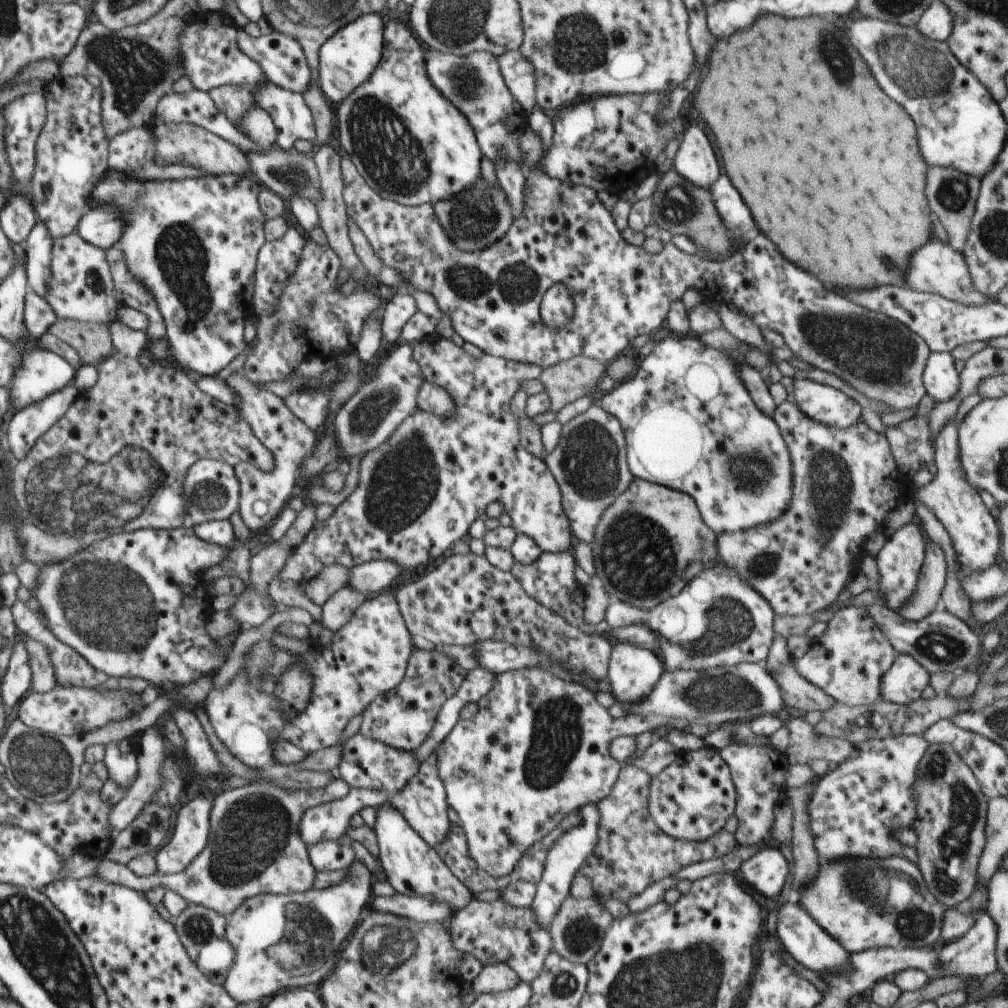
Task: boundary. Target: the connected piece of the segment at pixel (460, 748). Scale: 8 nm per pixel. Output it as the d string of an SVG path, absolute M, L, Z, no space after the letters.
M536 667L526 668L522 670L513 670L505 673L498 673L493 680L492 688L477 702L478 712L471 719L461 719L454 725L450 734L443 740L439 746L437 754L437 769L440 780L444 783L447 794L447 801L454 810L458 813L459 824L464 829L467 844L469 848L469 856L474 859L477 866L482 868L486 874L496 878L500 876L508 876L522 855L539 840L542 840L550 832L562 822L565 816L576 814L581 807L588 803L597 803L603 798L606 798L619 777L619 772L623 767L615 758L612 758L609 753L611 742L614 742L618 737L636 737L642 732L654 733L662 727L671 727L678 730L689 730L692 724L684 719L674 717L662 717L658 715L643 717L634 713L628 713L625 717L613 718L608 709L602 707L596 701L593 690L590 690L584 685L579 685L574 681L563 679L558 675L547 673L545 670L537 669Z

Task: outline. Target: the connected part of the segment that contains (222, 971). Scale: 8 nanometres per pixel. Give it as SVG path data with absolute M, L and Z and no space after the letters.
M189 904L178 916L175 924L176 932L180 937L181 943L187 950L188 956L195 962L197 966L214 982L222 985L225 981L228 969L232 966L235 950L232 948L230 941L226 938L225 928L227 925L227 917L214 912L212 909L202 905Z

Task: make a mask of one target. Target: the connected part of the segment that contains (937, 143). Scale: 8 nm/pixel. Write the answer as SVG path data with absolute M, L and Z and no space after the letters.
M862 17L848 22L846 36L854 48L868 62L882 90L894 98L918 126L920 152L928 166L956 169L981 178L993 169L1007 137L1007 124L999 104L992 100L990 91L952 54L948 44L926 38L915 27L884 22L874 17Z

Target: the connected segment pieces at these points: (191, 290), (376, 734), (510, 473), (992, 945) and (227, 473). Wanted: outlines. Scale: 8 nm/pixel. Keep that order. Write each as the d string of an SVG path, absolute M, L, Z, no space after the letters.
M108 168L89 194L88 204L92 209L99 205L115 205L122 212L121 218L125 220L125 230L121 234L117 246L124 253L126 266L133 277L140 284L145 285L156 299L165 322L165 339L169 350L168 361L176 362L178 366L183 366L186 370L194 370L194 372L204 376L213 376L220 370L224 370L247 347L244 338L242 338L242 328L244 328L244 320L246 320L246 306L250 304L250 298L254 292L252 276L254 276L254 272L257 272L257 254L260 252L261 246L267 241L263 227L266 220L260 212L260 206L258 206L258 192L262 186L248 173L205 175L198 178L161 181L134 179L128 173L131 172L125 173Z
M414 646L402 682L395 686L392 691L388 691L384 695L378 695L365 708L360 734L393 746L395 749L414 752L428 738L434 723L437 721L442 705L457 693L467 674L458 663L454 662L448 655L443 655L440 650L436 650L436 648L426 650Z
M434 338L434 340L413 340L410 342L410 346L413 350L413 357L416 362L421 366L423 375L426 377L426 382L433 382L435 385L440 385L443 389L447 390L447 393L451 394L454 399L456 410L455 414L451 415L447 419L441 419L439 416L432 414L431 412L423 411L418 408L417 411L406 418L404 422L394 431L394 434L383 445L380 445L374 450L368 451L361 459L359 464L359 478L354 491L341 503L339 507L335 507L334 512L326 520L315 520L312 530L306 535L306 538L297 546L284 568L280 571L278 576L282 580L291 580L295 583L310 582L321 572L323 566L332 566L332 564L343 565L346 569L351 569L356 565L367 563L371 560L386 560L397 563L402 569L416 570L418 566L422 566L422 570L428 562L440 558L440 556L448 553L450 546L456 541L459 541L465 537L468 533L468 529L472 526L477 518L485 518L486 506L490 502L502 502L506 512L512 519L512 527L515 528L517 534L525 534L533 538L536 544L543 552L547 553L562 553L567 551L571 545L574 544L574 534L571 531L571 524L569 518L564 512L561 503L561 490L554 478L554 475L550 472L550 469L546 466L546 463L541 458L536 458L531 455L520 442L519 437L519 419L514 416L510 411L510 400L512 396L520 390L523 383L529 380L538 379L543 368L540 368L535 364L514 362L512 360L506 360L505 358L493 357L492 355L482 355L480 358L474 358L462 349L462 347L455 345L452 340L447 338Z
M984 912L980 914L976 924L964 936L939 945L939 968L948 975L964 975L965 977L983 980L997 968L996 941L996 923L987 912Z
M212 458L195 462L186 473L184 490L185 507L193 526L208 521L228 521L236 510L240 510L241 481L230 463Z

